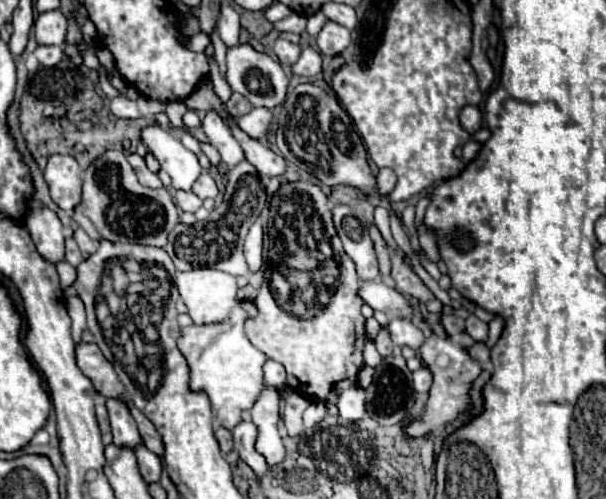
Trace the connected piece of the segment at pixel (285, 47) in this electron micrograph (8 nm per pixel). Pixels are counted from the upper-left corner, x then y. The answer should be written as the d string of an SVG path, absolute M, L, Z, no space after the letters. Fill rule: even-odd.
M281 38L275 42L273 50L275 50L279 62L287 64L287 66L295 64L297 58L299 58L299 54L301 54L301 46L299 44L293 44L293 42L287 42L287 40L281 40Z

